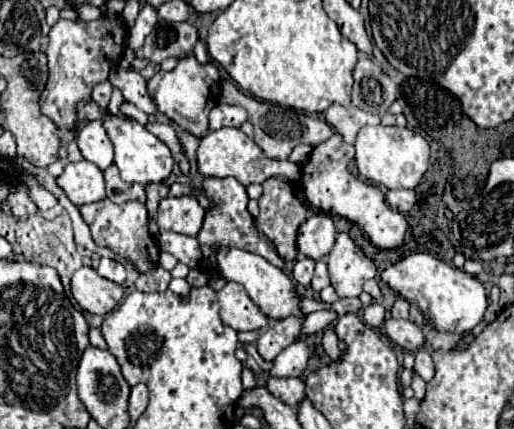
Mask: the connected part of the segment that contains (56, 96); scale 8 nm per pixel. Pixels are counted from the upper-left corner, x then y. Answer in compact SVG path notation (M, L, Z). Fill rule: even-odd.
M99 17L97 21L83 23L59 19L49 31L47 59L49 59L49 81L41 93L41 111L51 117L63 131L73 127L73 107L85 103L91 97L95 83L105 81L111 67L121 61L125 49L125 23L117 17Z

